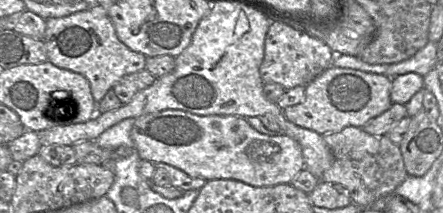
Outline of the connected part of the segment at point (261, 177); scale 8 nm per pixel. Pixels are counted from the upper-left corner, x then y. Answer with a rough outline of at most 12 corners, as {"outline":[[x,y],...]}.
{"outline":[[234,115],[135,118],[141,160],[189,177],[289,184],[297,141]]}

